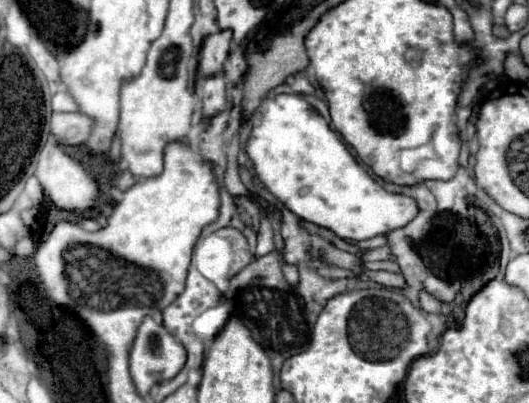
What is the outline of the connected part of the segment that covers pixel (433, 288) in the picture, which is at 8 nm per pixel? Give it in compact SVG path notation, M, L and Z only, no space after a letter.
M429 275L425 281L425 291L441 303L451 303L455 299L455 295L459 293L459 285L451 285L451 283L437 279L435 275Z

